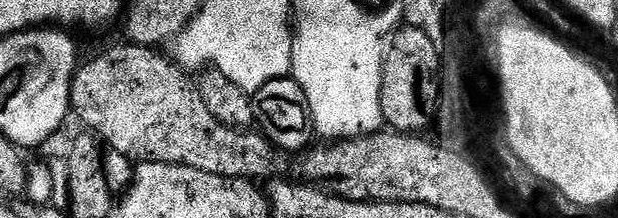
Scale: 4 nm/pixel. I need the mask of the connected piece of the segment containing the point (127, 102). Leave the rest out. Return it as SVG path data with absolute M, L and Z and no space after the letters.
M124 44L99 54L94 61L89 61L86 65L84 62L74 73L73 86L69 89L69 103L75 117L77 113L78 119L85 124L82 126L99 135L108 148L119 151L119 155L127 155L135 163L175 163L195 167L195 171L211 171L211 175L224 177L273 179L284 174L281 172L285 169L286 158L277 146L266 140L260 132L238 131L230 125L219 123L211 115L211 111L207 111L190 74L180 65L148 45Z

